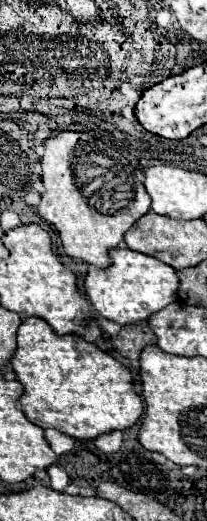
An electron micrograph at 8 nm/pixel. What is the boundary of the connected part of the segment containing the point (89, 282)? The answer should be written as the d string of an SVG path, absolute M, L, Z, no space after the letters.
M121 246L111 248L109 256L111 264L105 270L89 266L87 276L83 278L83 290L87 298L95 304L97 312L107 320L113 320L121 326L133 324L137 320L147 320L153 312L177 300L179 278L169 264L155 260L153 256L145 256L143 252L133 252Z

